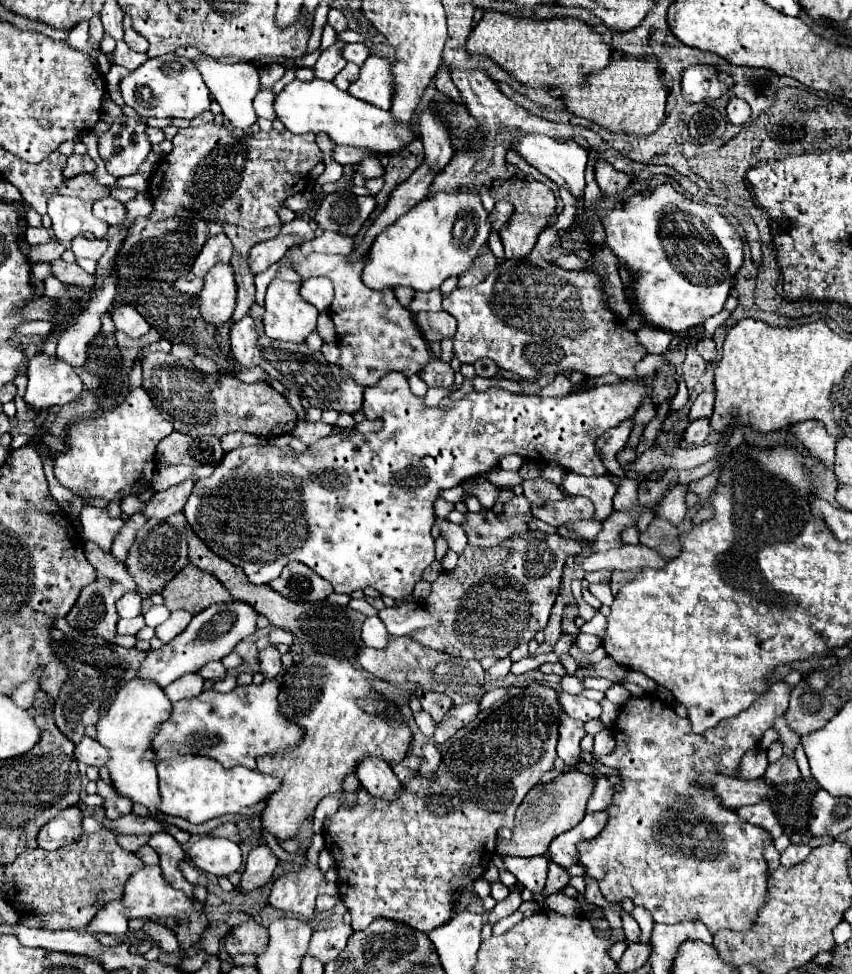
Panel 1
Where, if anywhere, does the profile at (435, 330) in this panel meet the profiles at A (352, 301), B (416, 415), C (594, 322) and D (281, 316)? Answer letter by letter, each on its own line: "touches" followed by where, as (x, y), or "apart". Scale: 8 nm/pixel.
A: touches (419, 329)
B: apart
C: touches (454, 318)
D: apart

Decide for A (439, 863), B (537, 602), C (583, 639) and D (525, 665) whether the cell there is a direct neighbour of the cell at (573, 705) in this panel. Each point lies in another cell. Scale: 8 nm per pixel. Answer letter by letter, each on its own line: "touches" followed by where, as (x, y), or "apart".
A: touches (559, 702)
B: apart
C: apart
D: apart

